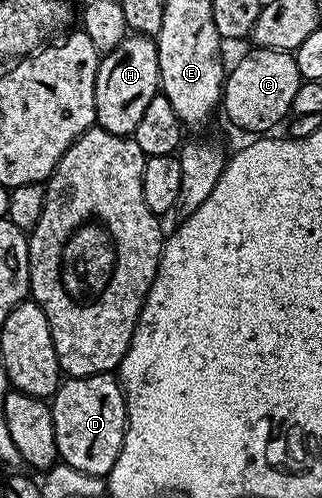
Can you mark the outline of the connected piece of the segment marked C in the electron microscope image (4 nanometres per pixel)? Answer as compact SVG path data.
M252 49L252 54L247 54L235 67L230 67L223 83L223 96L221 99L222 113L227 113L227 118L235 126L248 130L251 136L263 136L271 130L283 117L286 119L291 114L293 96L297 96L297 88L301 81L301 75L295 63L294 53L285 50Z

